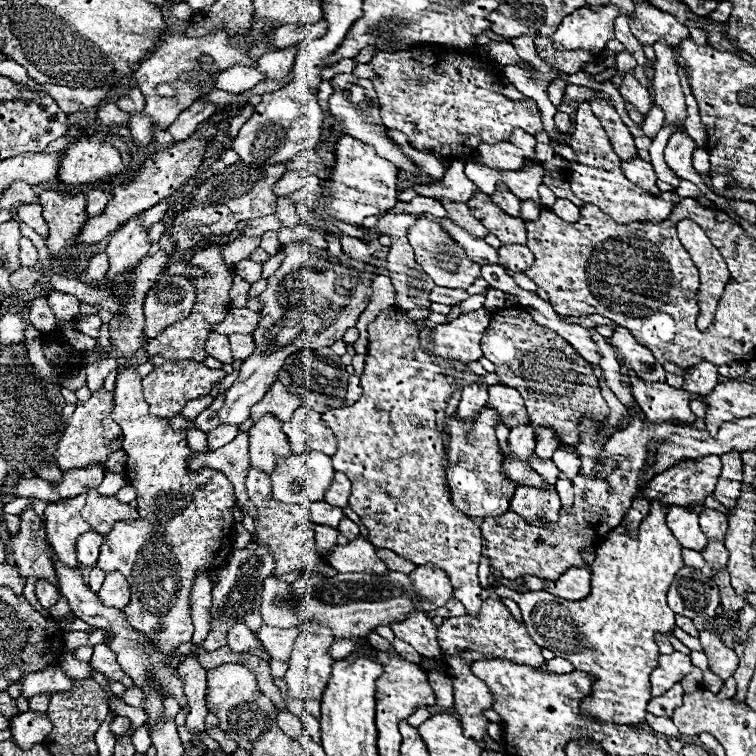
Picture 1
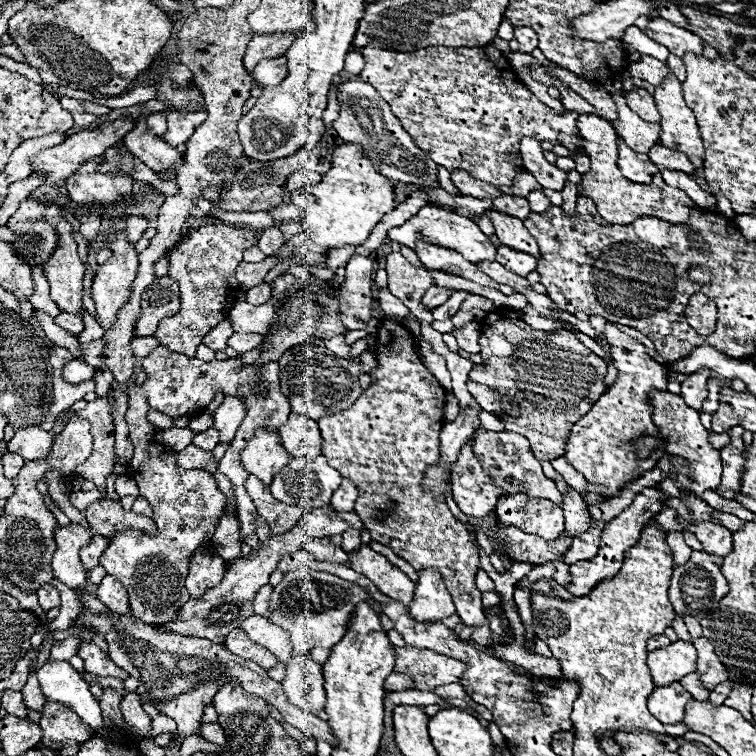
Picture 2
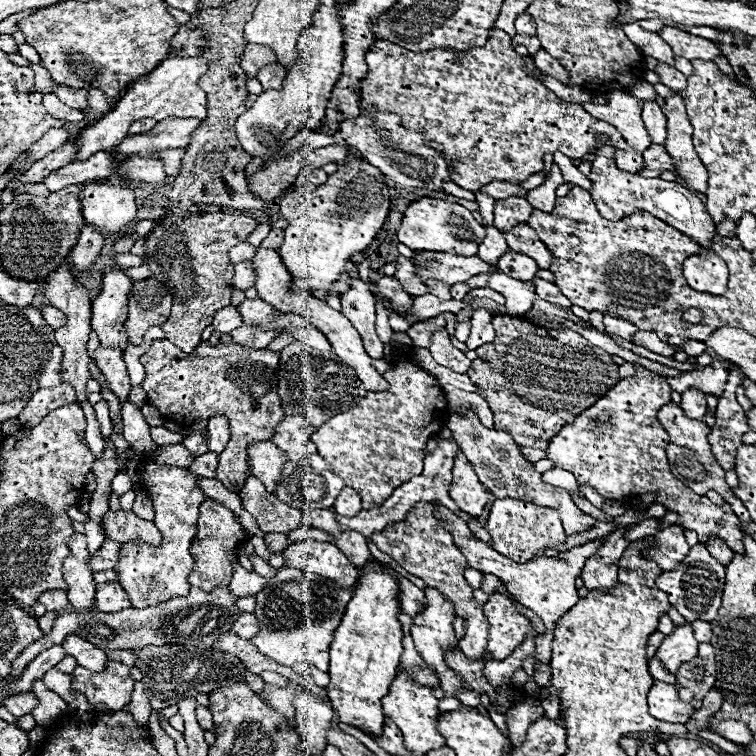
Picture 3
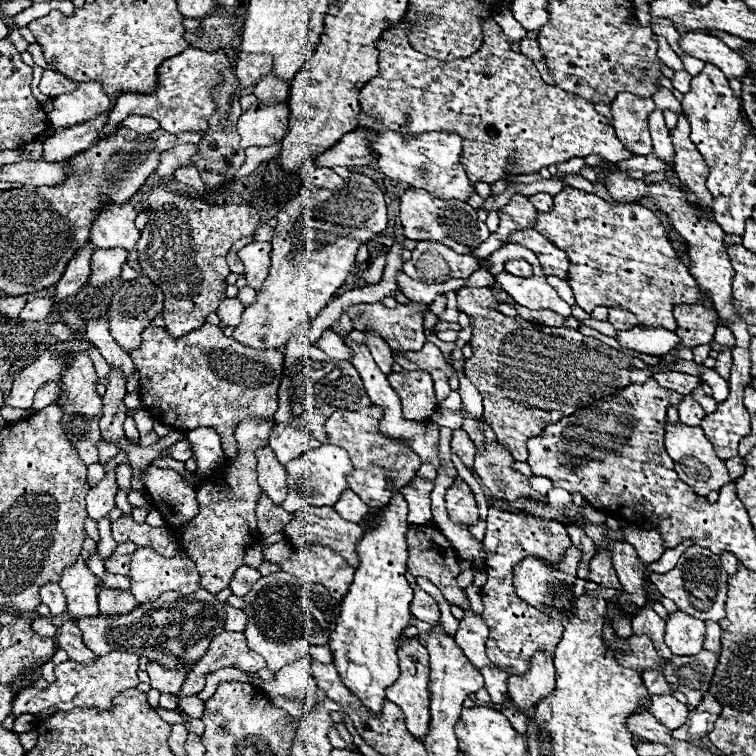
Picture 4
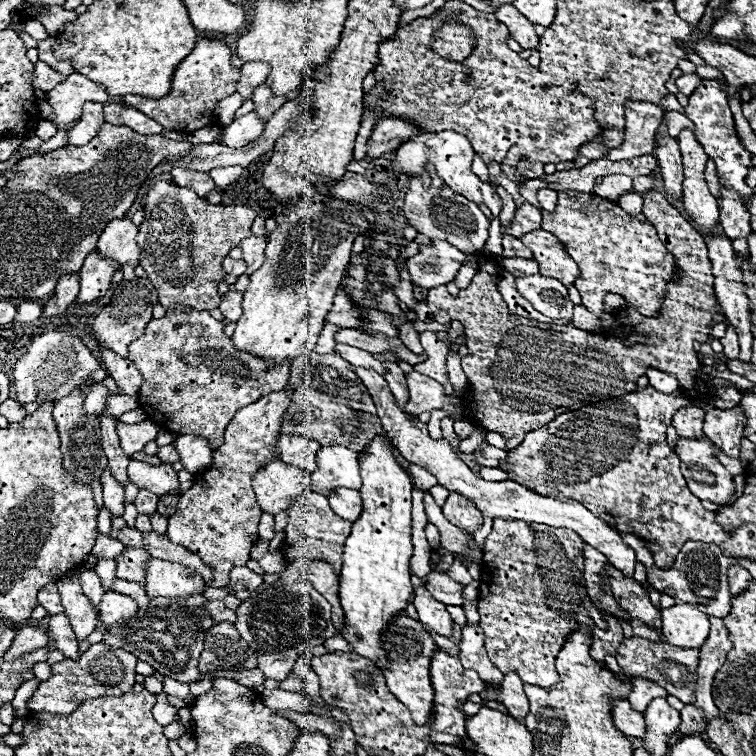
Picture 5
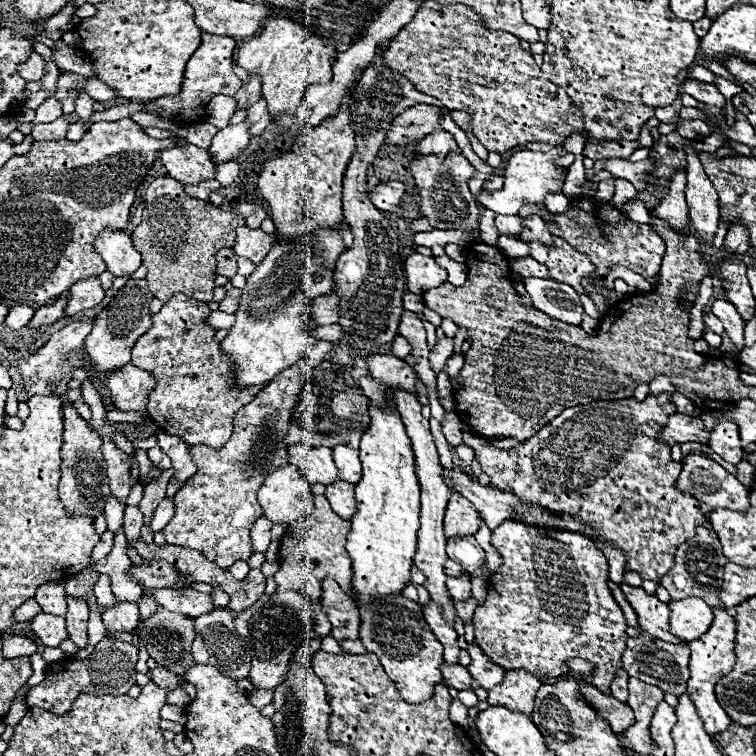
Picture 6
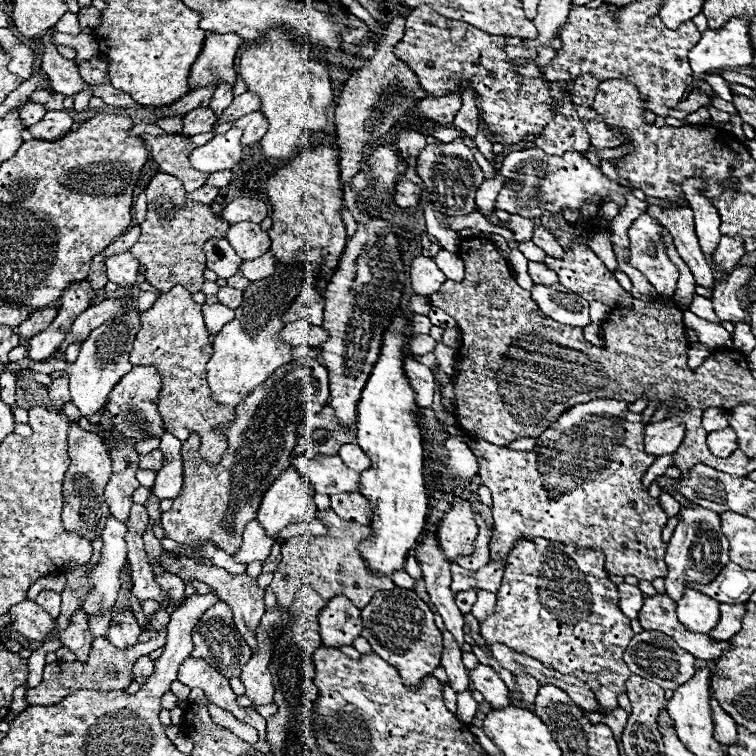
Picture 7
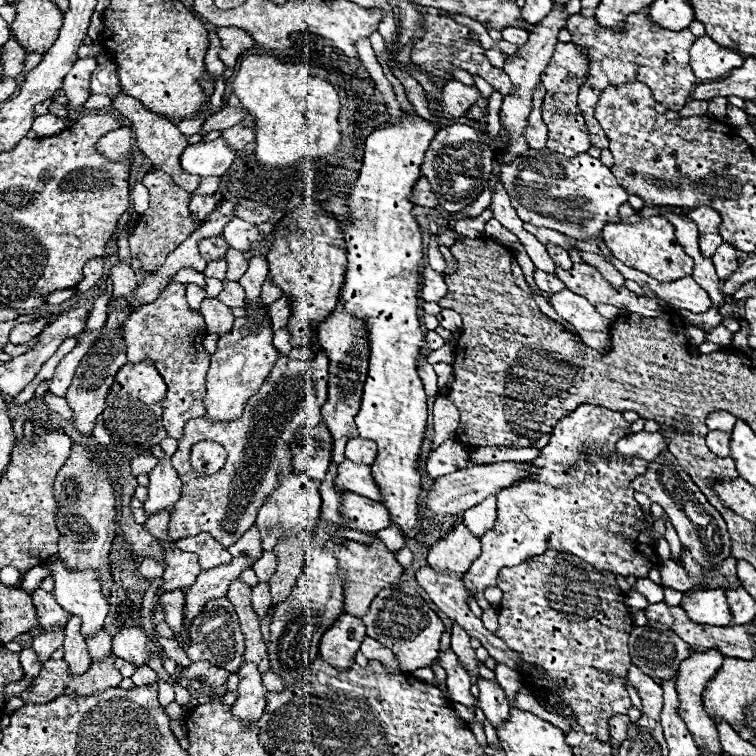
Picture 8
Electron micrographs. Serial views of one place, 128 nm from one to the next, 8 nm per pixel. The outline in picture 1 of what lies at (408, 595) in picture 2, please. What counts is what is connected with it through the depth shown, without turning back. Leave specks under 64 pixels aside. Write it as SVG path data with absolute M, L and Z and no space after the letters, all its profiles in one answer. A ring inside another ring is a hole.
M356 538L346 546L336 546L332 554L328 554L328 562L338 572L360 572L360 574L384 574L388 566L376 556L374 546L366 538Z

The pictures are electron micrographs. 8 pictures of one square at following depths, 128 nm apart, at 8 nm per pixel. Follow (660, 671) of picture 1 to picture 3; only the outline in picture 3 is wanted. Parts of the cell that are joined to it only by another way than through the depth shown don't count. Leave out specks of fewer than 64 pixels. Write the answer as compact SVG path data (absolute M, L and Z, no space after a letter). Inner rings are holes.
M686 622L682 626L676 626L672 634L668 634L660 648L658 648L658 658L664 662L664 666L676 674L680 664L690 662L698 654L698 640L694 638L692 626Z

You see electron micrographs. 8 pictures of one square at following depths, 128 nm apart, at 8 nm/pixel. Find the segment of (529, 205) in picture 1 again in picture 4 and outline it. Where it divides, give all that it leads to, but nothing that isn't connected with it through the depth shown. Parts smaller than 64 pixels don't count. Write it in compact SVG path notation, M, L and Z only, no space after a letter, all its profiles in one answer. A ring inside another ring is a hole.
M568 160L564 164L558 164L558 174L556 176L566 176L566 174L580 172L584 166L586 166L586 160ZM538 192L538 194L528 196L528 198L530 198L530 202L532 202L538 210L542 210L542 212L550 212L553 208L553 197L550 194L546 194L546 192Z

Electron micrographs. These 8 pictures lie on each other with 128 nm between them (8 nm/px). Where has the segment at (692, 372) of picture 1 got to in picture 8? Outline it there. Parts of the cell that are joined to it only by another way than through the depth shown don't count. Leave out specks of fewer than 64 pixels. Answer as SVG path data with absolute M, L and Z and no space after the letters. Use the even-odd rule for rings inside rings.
M638 432L638 434L628 434L624 440L618 440L616 456L618 458L642 458L650 462L666 446L668 442L660 432Z

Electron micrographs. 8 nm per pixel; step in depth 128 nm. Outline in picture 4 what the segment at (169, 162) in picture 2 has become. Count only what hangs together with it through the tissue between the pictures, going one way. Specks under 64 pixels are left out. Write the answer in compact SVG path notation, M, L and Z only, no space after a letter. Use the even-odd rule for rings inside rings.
M182 166L182 168L178 168L178 170L174 172L174 178L176 178L178 182L190 186L190 188L204 190L204 182L202 182L202 178L200 178L200 174L196 172L194 166Z

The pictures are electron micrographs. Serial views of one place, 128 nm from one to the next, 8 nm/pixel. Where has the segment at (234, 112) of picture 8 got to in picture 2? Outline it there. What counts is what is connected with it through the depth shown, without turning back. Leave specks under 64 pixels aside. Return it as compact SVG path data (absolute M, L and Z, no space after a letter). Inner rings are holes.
M272 34L272 36L254 36L248 44L246 56L244 56L244 68L252 72L256 64L264 58L272 56L284 56L284 52L290 48L290 44L296 40L296 34Z

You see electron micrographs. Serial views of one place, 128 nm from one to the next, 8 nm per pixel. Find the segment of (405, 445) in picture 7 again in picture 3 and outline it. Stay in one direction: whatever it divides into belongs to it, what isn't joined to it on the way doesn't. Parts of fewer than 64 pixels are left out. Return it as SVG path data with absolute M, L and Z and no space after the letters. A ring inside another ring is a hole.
M378 560L368 562L360 570L360 578L358 578L358 584L354 586L352 600L346 606L340 626L334 630L334 640L330 644L330 670L328 670L330 684L326 686L326 692L332 700L334 710L338 712L338 720L356 728L366 728L368 732L372 732L372 736L380 736L382 732L384 714L382 714L380 700L386 696L392 680L396 678L400 656L402 656L404 634L402 634L402 624L398 620L398 616L402 614L398 596L400 596L400 584L396 578L396 570Z

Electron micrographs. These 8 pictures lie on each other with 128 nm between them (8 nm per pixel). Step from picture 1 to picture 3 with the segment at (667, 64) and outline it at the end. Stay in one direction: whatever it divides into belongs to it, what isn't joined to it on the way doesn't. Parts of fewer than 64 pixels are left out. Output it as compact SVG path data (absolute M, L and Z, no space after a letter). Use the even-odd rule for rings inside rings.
M680 94L664 98L664 114L668 118L668 138L666 138L666 152L676 160L676 174L696 192L706 192L708 172L700 162L698 154L692 146L692 124L686 116L684 100Z

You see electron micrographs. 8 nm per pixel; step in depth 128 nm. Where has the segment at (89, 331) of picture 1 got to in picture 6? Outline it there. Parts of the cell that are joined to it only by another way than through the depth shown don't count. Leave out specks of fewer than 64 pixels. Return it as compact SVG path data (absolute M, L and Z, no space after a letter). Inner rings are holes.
M14 306L8 310L8 316L4 320L4 324L8 328L14 328L14 330L20 330L24 326L28 326L30 318L34 316L34 310L30 306Z

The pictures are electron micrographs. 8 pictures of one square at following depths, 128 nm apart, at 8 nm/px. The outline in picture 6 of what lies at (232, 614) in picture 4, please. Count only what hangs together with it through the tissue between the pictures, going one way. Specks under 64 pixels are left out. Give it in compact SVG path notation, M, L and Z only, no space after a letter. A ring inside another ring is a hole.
M158 588L158 590L146 590L158 606L168 608L170 612L180 612L184 616L202 616L214 608L212 600L204 592L196 592L192 588L188 590L168 590L168 588Z

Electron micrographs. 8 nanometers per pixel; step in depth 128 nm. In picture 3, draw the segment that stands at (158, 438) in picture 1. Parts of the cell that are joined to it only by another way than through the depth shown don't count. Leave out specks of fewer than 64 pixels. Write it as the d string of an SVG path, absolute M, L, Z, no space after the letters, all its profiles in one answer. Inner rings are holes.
M148 462L144 466L142 484L154 502L154 524L162 532L164 540L160 546L150 546L140 540L132 540L122 544L120 564L116 568L118 582L130 594L132 606L148 608L160 602L170 600L172 596L188 596L190 584L188 576L194 568L194 560L190 556L190 544L196 534L198 506L204 502L204 492L196 486L196 474L186 468L170 468L158 466L156 462Z

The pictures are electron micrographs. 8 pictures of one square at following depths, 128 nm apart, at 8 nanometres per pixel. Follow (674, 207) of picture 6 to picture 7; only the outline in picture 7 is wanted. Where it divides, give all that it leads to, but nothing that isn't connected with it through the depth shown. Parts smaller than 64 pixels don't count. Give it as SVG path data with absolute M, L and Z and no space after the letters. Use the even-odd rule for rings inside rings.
M654 206L654 208L648 210L648 214L656 220L660 220L660 224L672 234L674 246L676 246L678 254L682 256L682 260L690 266L696 284L712 290L714 270L710 268L710 262L706 260L706 256L700 252L698 238L696 238L696 232L694 232L692 210L690 208L668 210L668 208Z

